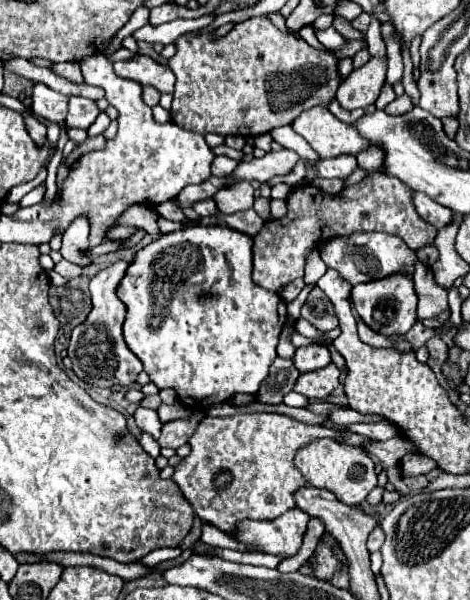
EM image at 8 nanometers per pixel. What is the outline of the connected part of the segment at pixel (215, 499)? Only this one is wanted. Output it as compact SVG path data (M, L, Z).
M254 412L254 414L234 414L224 418L202 418L196 426L194 434L190 436L188 444L192 452L176 466L172 480L180 486L182 496L190 502L196 516L222 530L224 534L236 534L236 526L242 520L274 520L290 508L296 508L294 494L308 486L308 480L300 474L294 466L294 456L300 448L308 446L312 440L318 438L344 438L344 442L351 446L360 446L362 442L370 440L364 436L344 430L344 434L326 426L306 426L286 414L278 412Z

